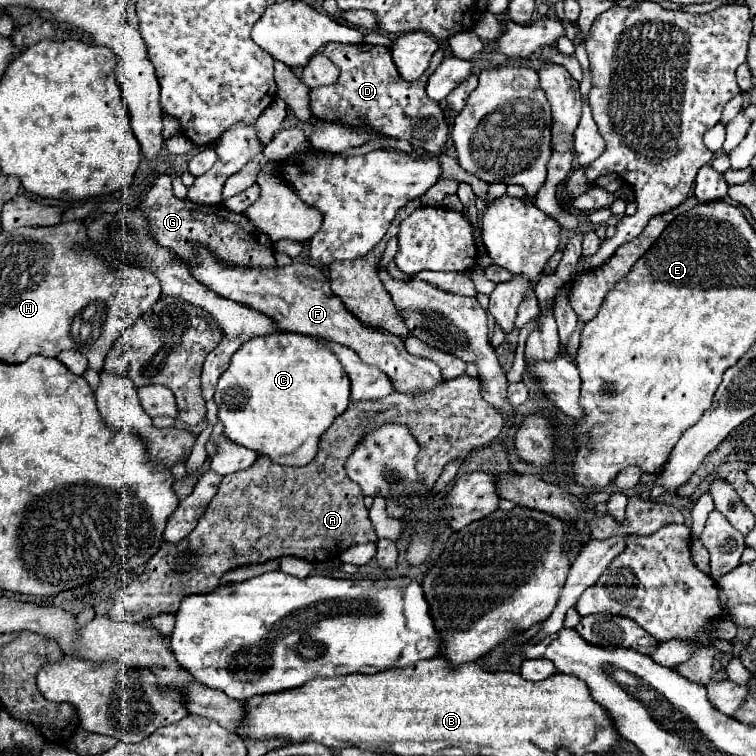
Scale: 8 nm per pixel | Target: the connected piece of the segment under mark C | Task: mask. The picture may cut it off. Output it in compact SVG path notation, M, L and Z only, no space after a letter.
M274 332L272 336L246 340L238 352L232 354L228 370L218 380L214 398L218 404L218 418L224 424L224 434L232 442L266 454L276 464L304 466L314 460L322 432L326 432L334 418L348 408L350 380L336 354L312 336Z

